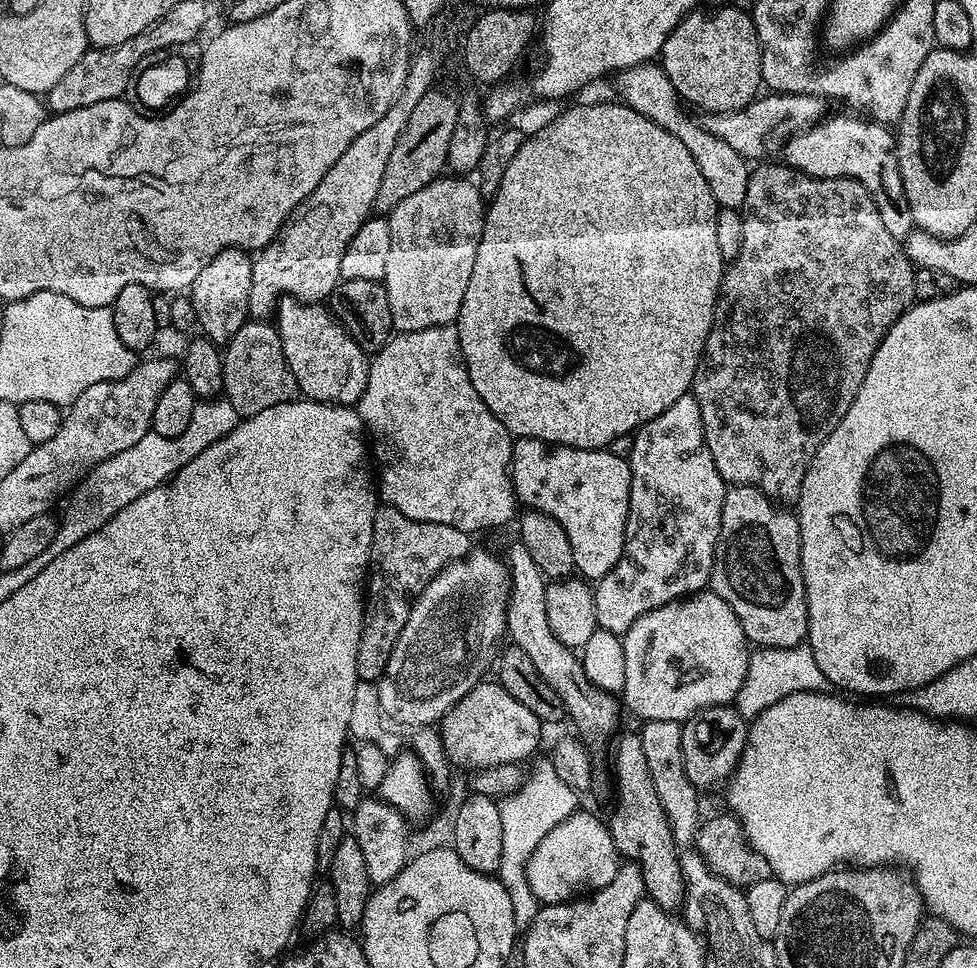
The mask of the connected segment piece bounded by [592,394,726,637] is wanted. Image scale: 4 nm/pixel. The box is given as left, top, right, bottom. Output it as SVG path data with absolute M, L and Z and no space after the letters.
M691 394L678 398L670 410L662 410L658 418L636 429L633 453L627 462L630 466L630 506L624 549L614 570L595 581L592 594L596 627L618 637L623 637L642 614L709 587L726 491L724 479L718 474L718 466L714 466L714 458L706 446L702 410L698 410L698 402Z

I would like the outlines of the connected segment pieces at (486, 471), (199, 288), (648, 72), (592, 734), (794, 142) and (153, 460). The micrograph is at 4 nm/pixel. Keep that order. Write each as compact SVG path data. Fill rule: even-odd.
M455 323L440 325L437 328L418 330L417 332L402 332L393 335L388 345L381 352L371 357L368 365L368 381L366 390L362 394L358 405L360 420L364 424L367 435L370 437L370 448L376 452L376 460L380 463L378 472L378 496L387 507L396 508L406 518L418 522L438 522L442 526L454 526L458 530L475 534L484 532L487 528L500 528L503 524L513 523L518 512L516 491L512 489L512 445L514 437L499 418L478 398L478 390L474 390L474 382L470 382L470 374L466 370L464 355L460 349L460 339Z
M227 248L206 266L202 266L202 274L198 274L198 278L192 283L190 295L196 311L196 323L203 335L217 346L227 345L228 340L234 338L234 334L238 334L238 330L242 330L242 326L250 318L248 303L252 262L253 257L243 248Z
M656 62L639 64L633 68L624 68L615 73L616 92L621 101L638 110L646 118L653 120L658 126L670 130L686 150L690 150L690 158L698 162L698 170L702 170L702 178L706 178L706 186L710 186L710 194L714 194L720 208L743 209L746 198L746 186L750 175L749 161L740 156L739 152L722 142L705 130L699 119L691 120L684 116L681 97L677 85L664 73L664 69Z
M513 542L509 546L506 571L510 581L507 635L511 643L526 650L527 656L538 669L538 674L542 674L542 678L546 678L546 682L550 682L550 686L558 693L558 698L562 698L567 719L572 719L573 726L577 728L575 731L589 745L600 744L608 739L611 741L617 735L616 727L620 724L621 705L613 693L604 692L591 684L586 678L583 666L580 665L579 655L573 649L562 646L558 638L554 638L554 630L550 630L550 622L546 618L548 584L545 576L538 570L534 558L530 558L530 550L526 550L524 544Z
M831 116L790 137L782 149L783 163L807 176L849 176L862 182L870 198L874 198L874 206L878 206L878 214L882 214L886 230L903 242L914 231L914 225L910 206L906 202L906 190L902 186L902 174L898 170L895 135L885 125L868 118Z
M201 399L194 406L194 414L190 414L190 426L186 426L182 434L174 438L162 438L162 434L149 430L145 436L138 438L138 442L134 442L134 446L122 450L122 454L114 454L114 458L106 458L106 462L97 464L75 485L76 497L73 498L68 513L62 516L54 542L50 542L50 546L46 546L42 554L38 554L35 571L46 570L46 566L50 566L50 562L54 562L58 554L70 550L70 546L82 542L82 538L106 526L106 522L110 522L110 518L114 518L118 510L126 510L130 502L135 502L137 498L142 498L142 494L172 479L178 469L186 466L186 462L198 458L198 454L202 454L206 446L214 446L214 442L226 438L226 434L230 434L230 430L234 430L241 419L228 400Z

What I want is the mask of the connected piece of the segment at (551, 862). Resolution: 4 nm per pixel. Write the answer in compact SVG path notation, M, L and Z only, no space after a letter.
M577 810L573 816L558 822L534 850L524 865L524 873L530 882L530 890L541 905L567 904L581 894L596 892L610 878L614 878L618 867L618 853L607 823L584 810Z

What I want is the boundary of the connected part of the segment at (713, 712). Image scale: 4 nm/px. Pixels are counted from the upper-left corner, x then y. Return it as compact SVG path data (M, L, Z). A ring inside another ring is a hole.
M719 704L698 710L680 725L682 734L682 758L686 766L686 778L698 790L716 788L725 783L740 762L740 755L748 741L749 721L738 714L732 704Z

